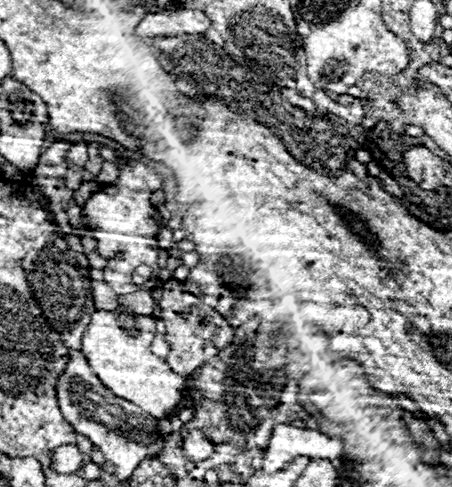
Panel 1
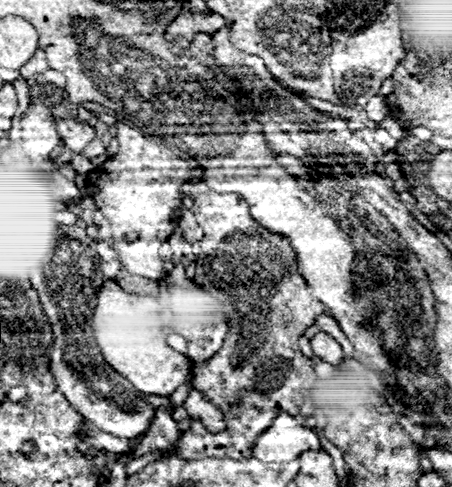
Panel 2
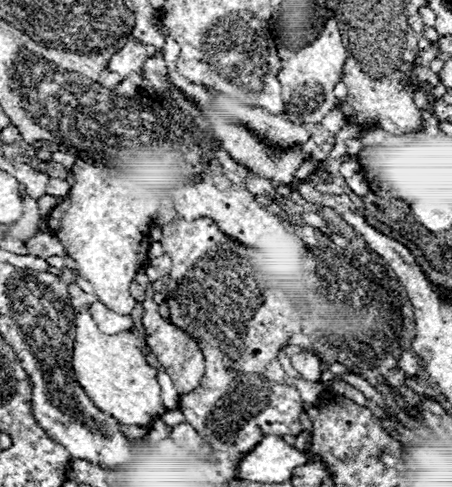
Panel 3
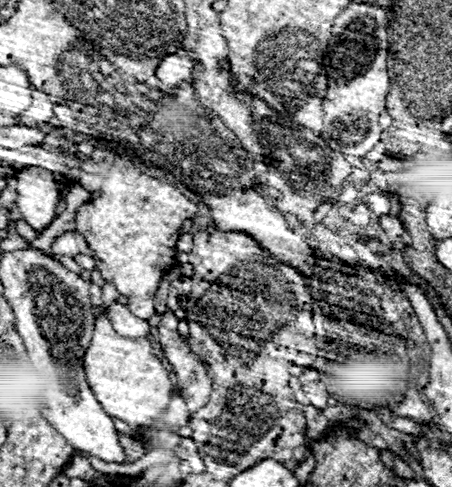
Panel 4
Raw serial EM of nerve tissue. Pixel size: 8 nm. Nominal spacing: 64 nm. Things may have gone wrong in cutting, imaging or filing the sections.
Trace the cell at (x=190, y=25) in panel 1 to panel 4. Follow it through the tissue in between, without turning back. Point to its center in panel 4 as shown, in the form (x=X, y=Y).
(x=171, y=70)

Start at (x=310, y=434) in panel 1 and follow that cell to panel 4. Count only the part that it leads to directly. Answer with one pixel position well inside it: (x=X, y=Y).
(x=270, y=483)

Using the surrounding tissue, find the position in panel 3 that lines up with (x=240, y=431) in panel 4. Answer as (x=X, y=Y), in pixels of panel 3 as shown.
(x=234, y=412)

